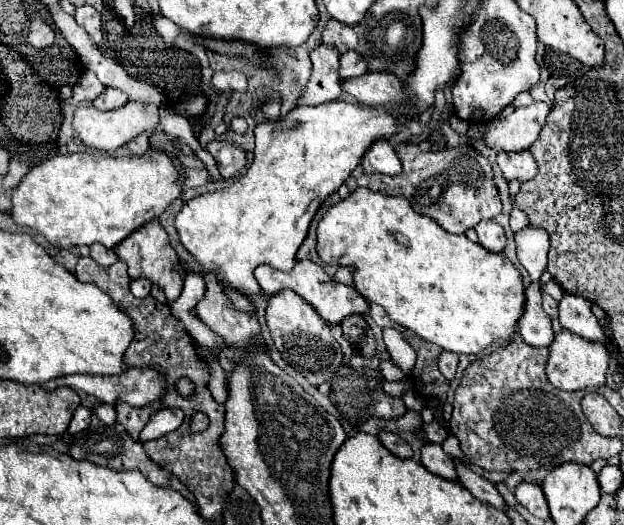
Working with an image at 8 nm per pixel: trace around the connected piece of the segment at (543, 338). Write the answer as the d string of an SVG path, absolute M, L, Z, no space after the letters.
M533 281L527 289L527 303L525 303L525 313L519 319L517 331L523 337L527 345L533 347L549 347L555 333L551 329L551 317L543 311L541 307L541 283Z

